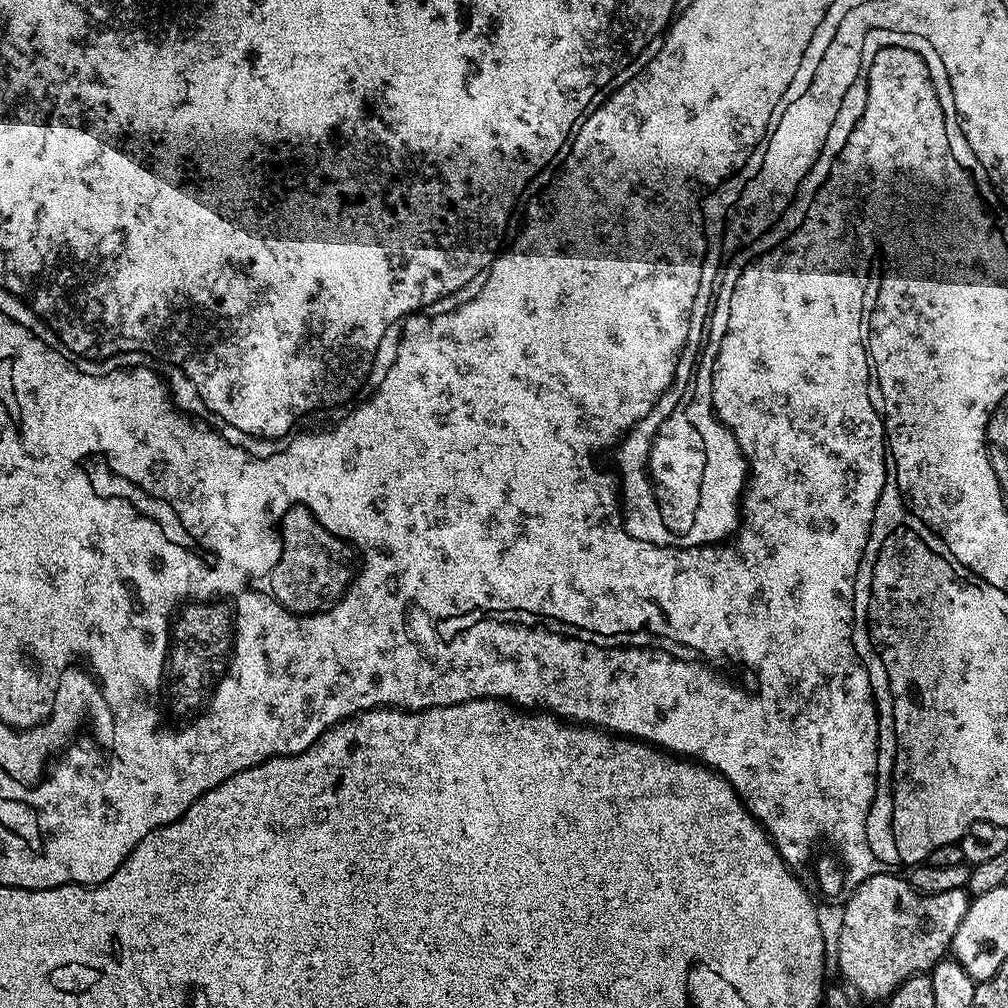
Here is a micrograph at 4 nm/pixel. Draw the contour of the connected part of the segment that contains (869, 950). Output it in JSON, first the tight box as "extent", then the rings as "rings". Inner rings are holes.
{"extent":[836,872,970,1002],"rings":[[[879,872],[876,876],[866,878],[847,900],[844,917],[840,920],[840,937],[836,940],[836,964],[844,975],[843,983],[857,997],[865,996],[868,1000],[880,1002],[887,1001],[903,980],[927,973],[938,961],[949,955],[954,934],[962,918],[966,918],[970,903],[970,897],[964,888],[926,896],[923,892],[916,891],[903,875],[892,872]]]}

